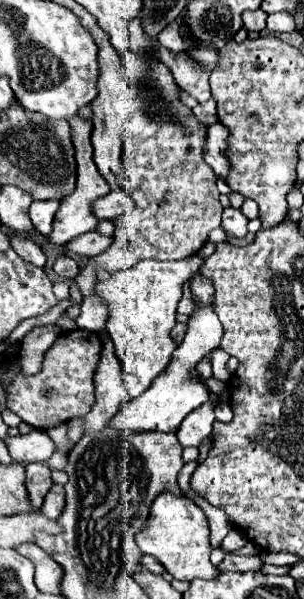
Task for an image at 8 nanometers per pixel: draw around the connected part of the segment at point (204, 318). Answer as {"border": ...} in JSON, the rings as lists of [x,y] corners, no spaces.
{"border":[[[193,274],[191,276],[191,284],[189,290],[193,294],[193,302],[197,304],[193,314],[189,316],[187,322],[187,332],[183,342],[177,346],[177,350],[171,356],[171,362],[167,366],[165,372],[161,372],[155,382],[137,398],[131,398],[129,402],[125,402],[119,412],[115,414],[115,418],[111,418],[111,428],[121,430],[121,432],[177,432],[179,424],[183,422],[183,418],[193,412],[195,408],[199,408],[201,404],[205,404],[209,400],[209,392],[207,388],[199,382],[193,380],[193,370],[197,368],[197,364],[215,348],[219,348],[221,336],[223,336],[223,328],[221,322],[213,310],[213,302],[215,302],[215,288],[213,282],[201,274]]]}

